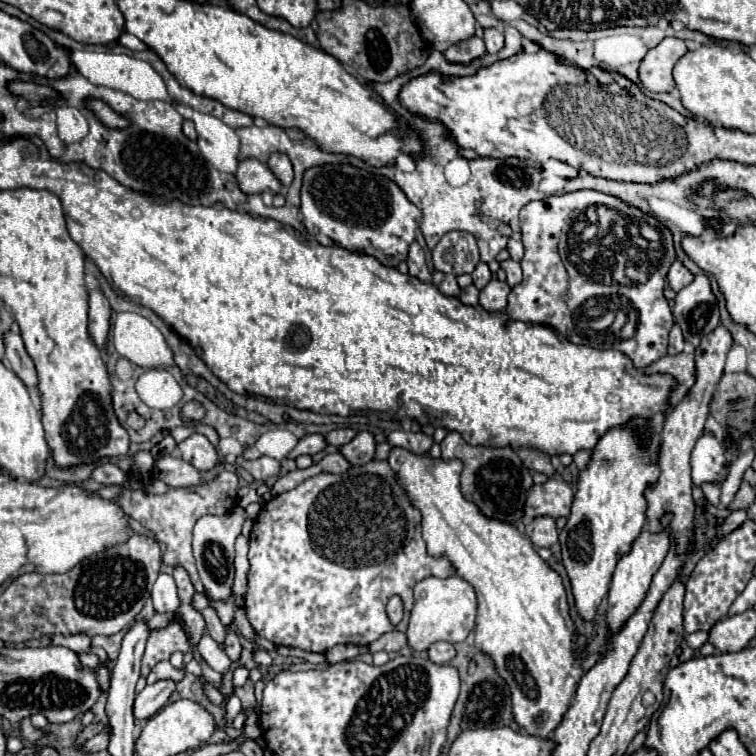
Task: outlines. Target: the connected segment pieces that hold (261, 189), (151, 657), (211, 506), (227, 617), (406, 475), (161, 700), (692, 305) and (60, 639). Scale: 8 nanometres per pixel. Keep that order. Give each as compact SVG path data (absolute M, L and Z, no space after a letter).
M245 159L239 163L239 171L235 173L239 187L243 193L281 193L281 181L271 173L265 163L257 159Z
M179 619L171 621L169 627L165 627L161 631L153 631L149 635L147 649L145 649L145 655L143 655L141 675L147 677L157 661L169 659L171 653L175 653L175 651L181 651L181 653L191 651L191 645L187 641L187 635L183 635L183 627L181 627Z
M221 471L213 481L205 481L205 483L195 485L195 487L169 489L163 495L145 495L143 491L125 489L123 495L117 497L115 501L123 507L123 511L129 517L133 517L141 525L145 525L155 535L157 541L167 545L167 549L163 553L163 563L171 565L171 567L177 567L177 565L185 567L193 585L195 585L195 591L207 595L207 591L205 591L205 587L197 575L197 567L195 567L195 559L193 559L193 551L191 551L193 527L203 515L225 515L225 513L229 513L237 505L237 487L239 487L239 477L231 471Z
M229 595L227 599L223 601L215 601L215 599L209 599L211 607L217 611L219 619L223 625L231 625L233 623L233 617L235 617L235 611L237 611L237 605L235 605L235 595Z
M393 447L389 465L399 475L399 483L403 483L403 489L407 495L411 495L411 501L423 515L421 523L427 553L435 557L445 555L457 569L457 575L469 581L477 593L475 647L495 659L499 675L503 675L503 679L509 683L515 721L527 733L547 737L561 723L561 717L565 715L575 687L583 675L579 661L573 657L573 649L581 647L585 639L579 639L577 645L573 643L573 623L569 617L567 593L563 589L561 577L549 569L549 565L533 549L531 541L527 541L517 527L511 527L509 523L495 523L495 519L483 519L479 509L463 499L459 491L459 475L463 463L459 459L443 461L429 455L413 455L407 449Z
M159 679L153 685L147 685L141 693L137 693L135 697L135 705L133 705L133 715L137 719L149 719L153 717L171 697L171 693L175 691L175 681L173 679Z
M705 273L697 275L693 283L683 287L673 305L675 323L681 325L683 335L695 347L699 345L701 337L713 331L719 325L719 307L717 299L711 291L711 281Z
M55 635L55 637L51 637L51 641L53 641L53 645L67 647L75 653L89 651L89 647L91 647L91 637L89 635Z

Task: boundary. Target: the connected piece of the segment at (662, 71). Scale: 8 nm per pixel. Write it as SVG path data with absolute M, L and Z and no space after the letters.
M677 37L663 39L657 47L653 47L639 67L641 83L653 93L669 93L675 89L673 67L687 53L687 43Z

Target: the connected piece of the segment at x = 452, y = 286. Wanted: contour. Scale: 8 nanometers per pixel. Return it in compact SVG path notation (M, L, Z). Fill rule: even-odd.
M435 271L433 273L433 285L443 291L443 295L459 295L459 285L457 285L457 277L455 275L447 275L447 273L441 273L441 271Z

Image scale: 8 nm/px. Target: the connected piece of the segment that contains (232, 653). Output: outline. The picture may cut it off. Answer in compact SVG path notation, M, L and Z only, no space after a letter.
M227 627L227 655L229 655L229 659L233 661L233 663L239 663L239 657L241 657L241 641L239 641L239 637L233 633L233 631L229 631L229 627Z

